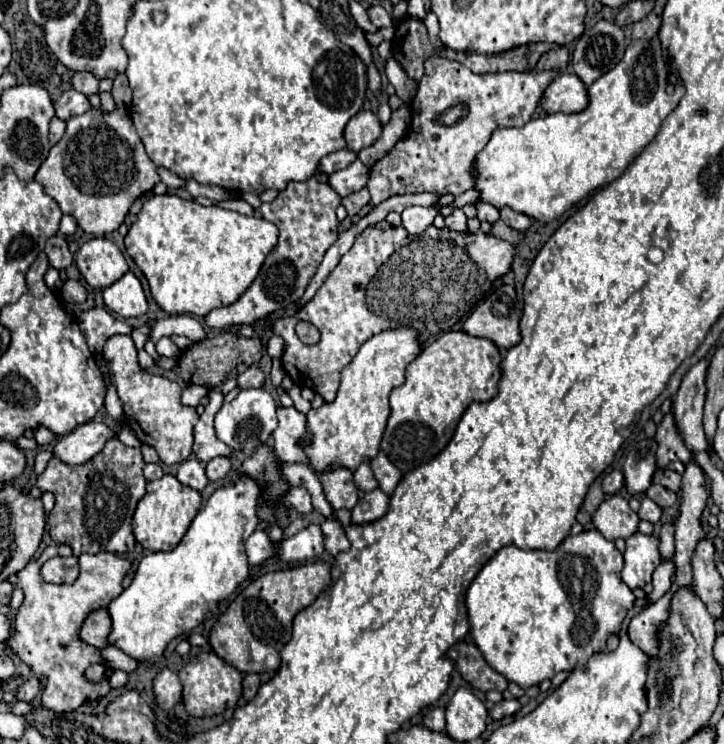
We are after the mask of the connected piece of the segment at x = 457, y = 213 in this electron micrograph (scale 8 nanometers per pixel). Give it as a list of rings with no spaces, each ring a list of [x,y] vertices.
[[[453,209],[453,213],[445,217],[445,227],[465,231],[467,229],[467,217],[465,217],[463,209]]]

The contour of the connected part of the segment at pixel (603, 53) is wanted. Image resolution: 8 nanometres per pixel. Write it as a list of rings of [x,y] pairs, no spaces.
[[[599,21],[589,31],[585,31],[573,51],[573,71],[589,87],[607,69],[613,69],[625,51],[625,33],[609,21]]]

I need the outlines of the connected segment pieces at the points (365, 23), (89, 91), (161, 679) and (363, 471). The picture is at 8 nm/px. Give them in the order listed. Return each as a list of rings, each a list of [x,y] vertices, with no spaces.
[[[351,1],[349,3],[349,11],[353,15],[353,19],[357,21],[357,25],[363,29],[363,31],[375,31],[375,25],[371,25],[371,21],[367,19],[367,13],[363,9],[363,5],[359,1]]]
[[[83,71],[83,73],[75,73],[73,75],[73,87],[79,91],[79,93],[83,93],[83,95],[95,95],[95,93],[99,93],[99,79],[95,79],[91,73],[87,73],[87,71]]]
[[[167,667],[161,669],[153,679],[153,693],[161,709],[171,709],[175,703],[179,703],[181,701],[181,681],[177,673],[169,671]]]
[[[361,463],[361,465],[353,471],[353,477],[355,477],[355,485],[357,485],[361,491],[365,491],[365,493],[377,487],[377,481],[375,481],[375,477],[373,477],[373,473],[371,473],[369,463]]]

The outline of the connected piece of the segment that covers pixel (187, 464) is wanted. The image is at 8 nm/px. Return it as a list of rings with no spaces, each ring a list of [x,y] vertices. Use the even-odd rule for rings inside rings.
[[[187,459],[187,461],[183,461],[183,463],[179,465],[179,469],[177,469],[177,479],[179,479],[183,485],[195,489],[195,491],[203,491],[205,485],[207,485],[205,467],[203,467],[203,463],[197,461],[197,459]]]

